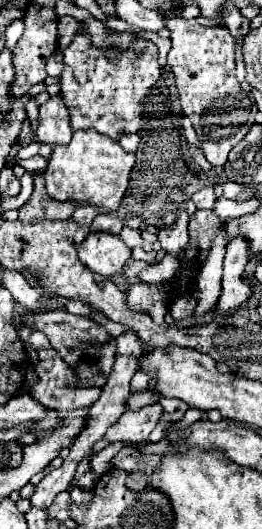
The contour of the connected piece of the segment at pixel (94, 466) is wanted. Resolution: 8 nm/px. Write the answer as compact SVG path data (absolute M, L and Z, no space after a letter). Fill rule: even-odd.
M110 443L110 445L106 445L100 453L92 455L92 459L90 459L90 471L96 473L98 477L100 477L104 471L108 471L108 469L110 469L110 459L112 459L124 445L128 445L128 443Z

